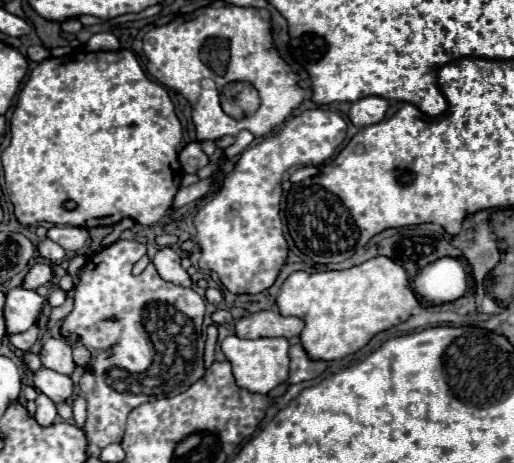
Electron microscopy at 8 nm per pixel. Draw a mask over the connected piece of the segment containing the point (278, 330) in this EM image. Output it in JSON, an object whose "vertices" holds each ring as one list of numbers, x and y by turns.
{"vertices":[[271,310,247,314,235,322,237,338,271,338,271,336,293,338,299,336,301,330,303,330,301,318,281,316,279,312,271,312]]}

